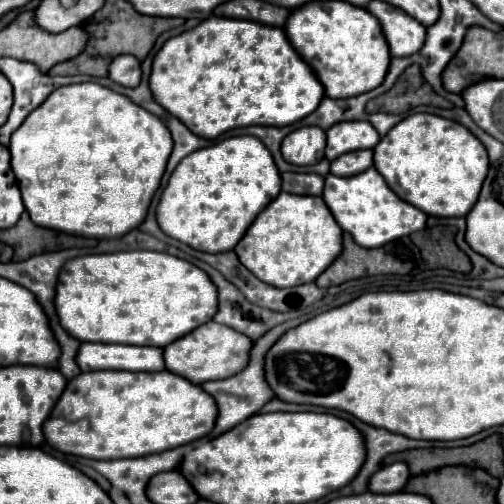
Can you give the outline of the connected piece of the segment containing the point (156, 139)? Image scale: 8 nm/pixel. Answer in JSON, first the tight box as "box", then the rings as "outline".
{"box":[9,82,171,240],"outline":[[[91,82],[57,88],[25,118],[9,144],[11,168],[31,220],[41,228],[103,240],[123,238],[141,226],[151,198],[161,184],[171,148],[171,134],[157,116],[133,104],[129,98]]]}

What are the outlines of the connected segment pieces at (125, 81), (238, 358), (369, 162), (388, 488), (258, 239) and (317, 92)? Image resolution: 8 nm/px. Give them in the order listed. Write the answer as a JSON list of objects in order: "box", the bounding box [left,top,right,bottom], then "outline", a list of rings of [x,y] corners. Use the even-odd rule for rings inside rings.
[{"box":[109,56,141,86],"outline":[[[117,56],[109,64],[109,78],[121,86],[137,86],[141,80],[141,66],[135,56]]]},{"box":[165,322,253,384],"outline":[[[207,322],[187,336],[165,348],[165,366],[173,374],[181,374],[189,382],[201,384],[217,378],[229,378],[237,374],[237,370],[245,370],[245,362],[249,362],[249,350],[253,348],[253,340],[245,338],[245,334],[237,334],[237,330],[229,330],[229,326],[221,326],[217,322]]]},{"box":[331,150,373,176],"outline":[[[355,150],[343,154],[331,162],[331,174],[335,176],[355,176],[373,166],[373,150]]]},{"box":[369,462,409,494],"outline":[[[395,462],[391,466],[383,466],[379,472],[375,472],[369,480],[369,490],[377,494],[391,494],[401,492],[405,484],[409,482],[409,466],[405,462]]]},{"box":[235,192,343,288],"outline":[[[281,192],[249,226],[235,252],[241,264],[259,280],[275,288],[291,288],[305,282],[315,282],[343,250],[341,228],[325,206],[321,196],[299,196]]]},{"box":[149,16,323,138],"outline":[[[211,16],[211,18],[203,20],[199,26],[191,28],[191,30],[179,34],[179,36],[173,36],[173,38],[169,38],[163,44],[163,48],[153,58],[151,76],[149,76],[149,90],[153,90],[153,98],[155,98],[157,104],[161,104],[169,114],[177,116],[181,122],[185,122],[185,126],[189,126],[189,130],[193,130],[193,134],[203,136],[203,138],[217,138],[225,130],[253,126],[253,124],[261,124],[261,126],[289,126],[289,124],[295,124],[295,122],[303,120],[305,116],[309,116],[319,106],[319,102],[323,98],[321,82],[317,80],[317,76],[313,74],[309,64],[305,66],[305,62],[293,50],[293,46],[289,44],[283,28],[261,26],[257,22],[245,22],[245,20],[235,20],[235,18],[217,18],[217,16]]]}]

